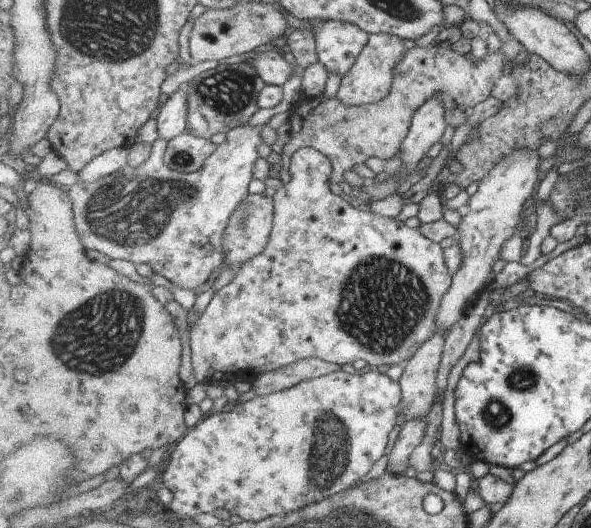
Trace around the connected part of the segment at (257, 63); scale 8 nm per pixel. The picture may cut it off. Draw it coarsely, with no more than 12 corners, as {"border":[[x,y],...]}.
{"border":[[275,50],[246,62],[267,84],[287,85],[293,65]]}

